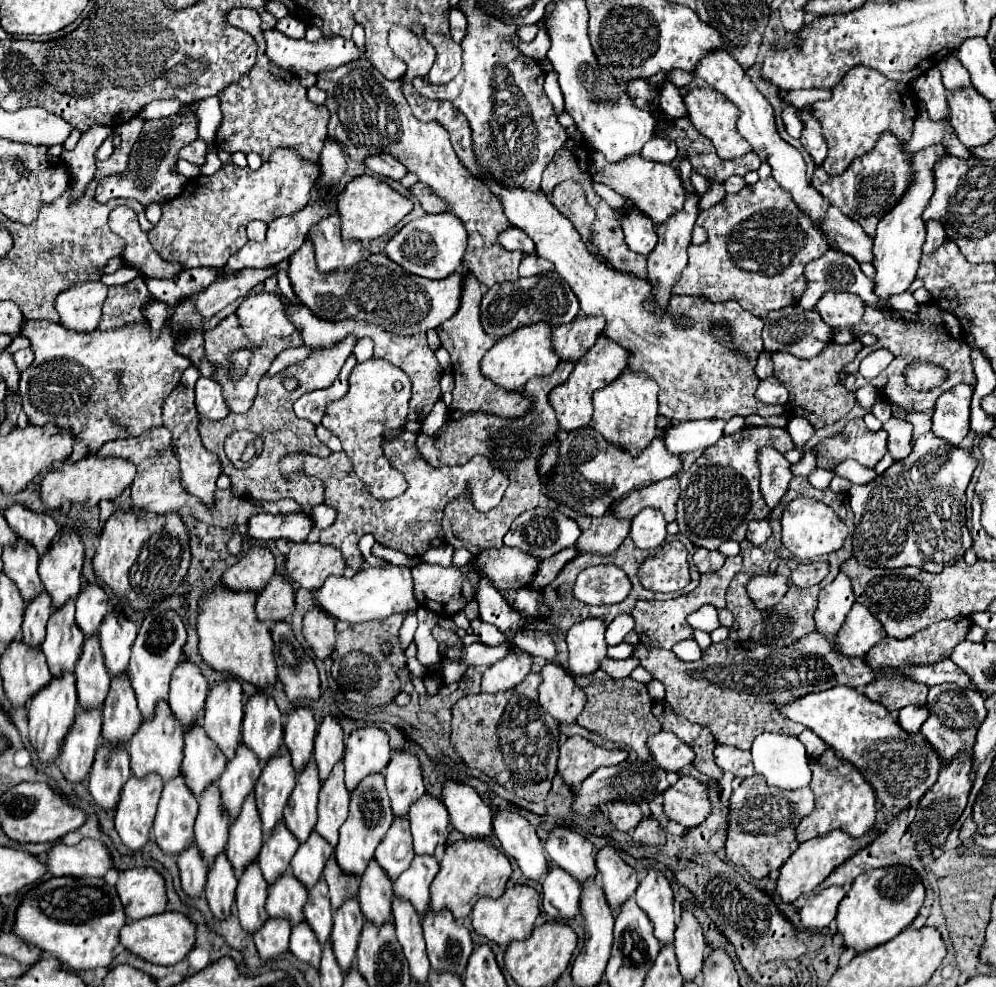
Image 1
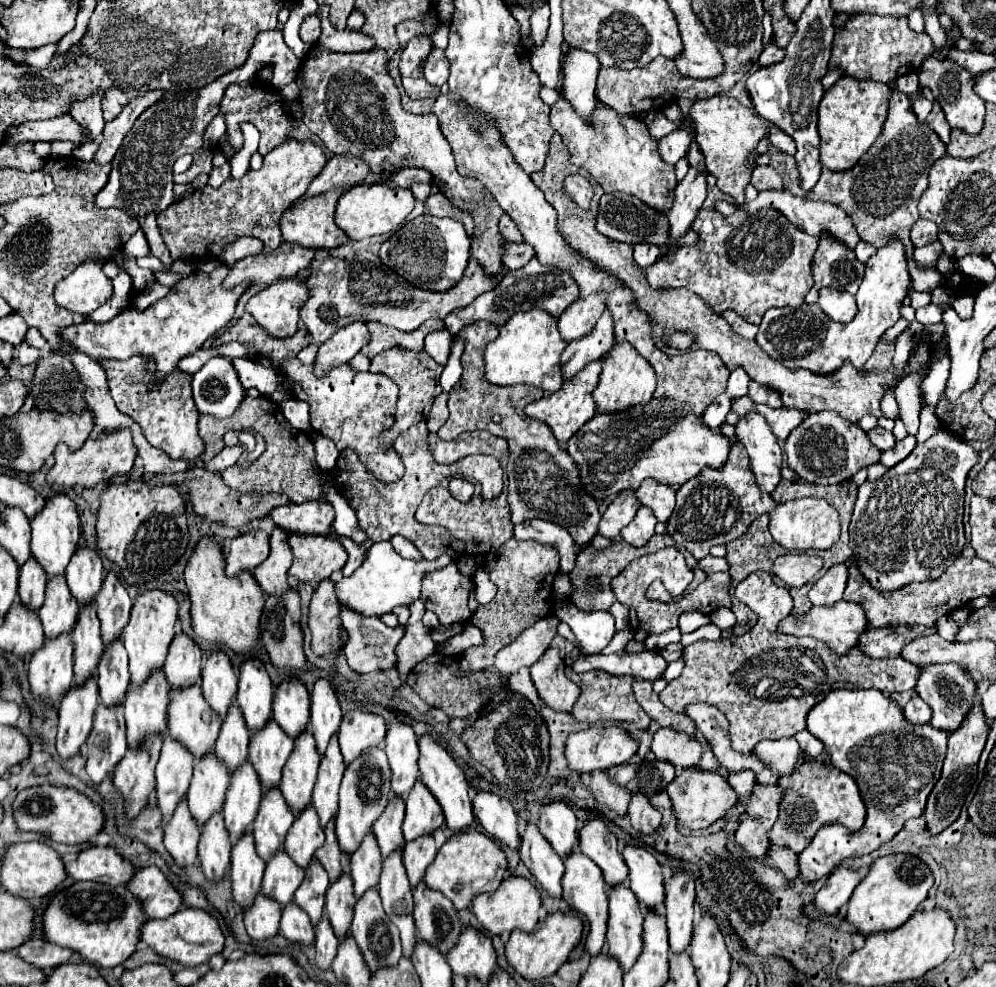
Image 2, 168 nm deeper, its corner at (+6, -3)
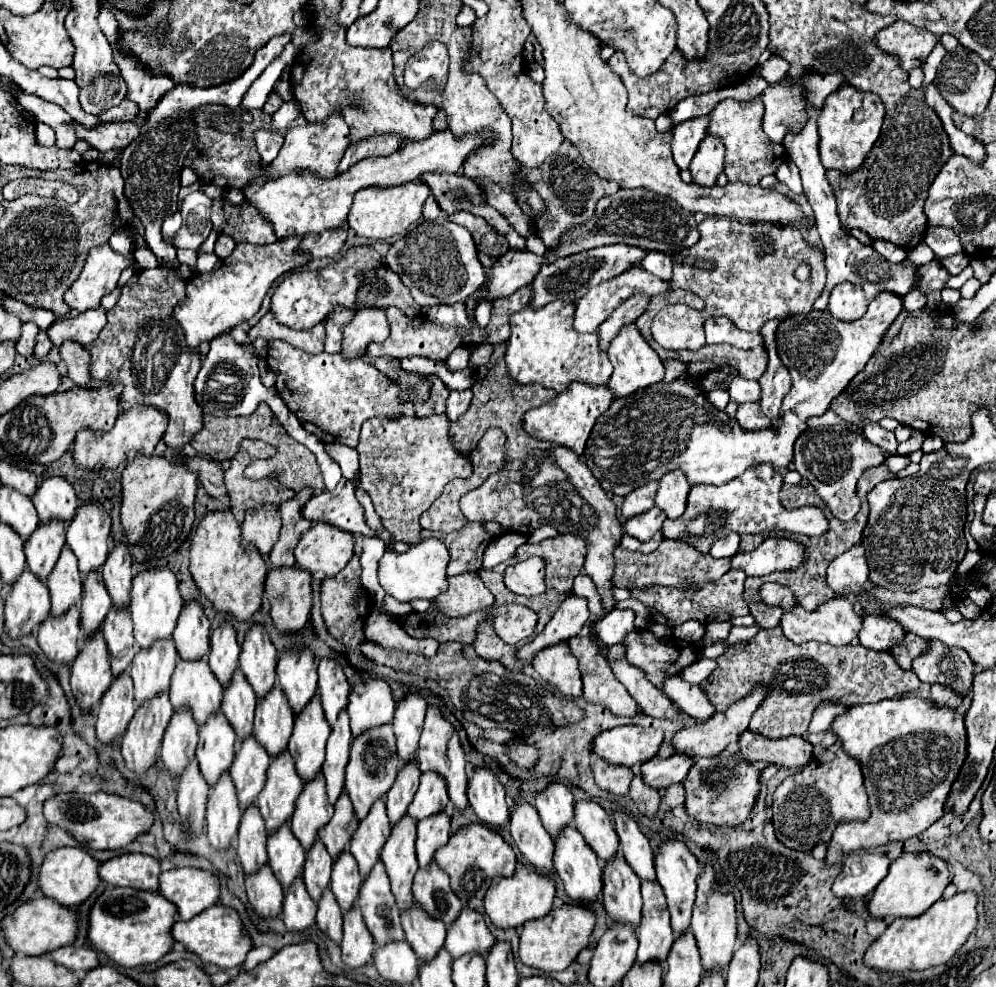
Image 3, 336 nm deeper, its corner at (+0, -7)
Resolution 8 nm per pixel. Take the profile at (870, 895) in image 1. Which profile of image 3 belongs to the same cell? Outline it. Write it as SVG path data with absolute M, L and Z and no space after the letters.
M903 852L889 866L889 874L879 882L879 888L869 898L867 910L873 918L915 918L929 910L943 894L949 884L947 862L933 854L911 854Z

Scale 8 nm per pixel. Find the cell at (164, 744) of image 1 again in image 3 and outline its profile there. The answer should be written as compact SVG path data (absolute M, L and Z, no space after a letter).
M159 640L149 650L139 650L133 658L129 676L135 684L135 704L143 704L159 692L169 690L169 682L179 656L171 640Z

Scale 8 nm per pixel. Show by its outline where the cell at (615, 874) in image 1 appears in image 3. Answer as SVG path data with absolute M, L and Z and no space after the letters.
M581 800L575 804L575 828L601 862L609 862L617 856L619 836L615 832L615 822L597 802Z

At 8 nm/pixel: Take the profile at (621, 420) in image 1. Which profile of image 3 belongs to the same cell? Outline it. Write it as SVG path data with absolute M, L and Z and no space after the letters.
M625 326L613 340L611 346L607 350L609 360L613 364L613 374L611 380L607 382L607 388L613 392L615 398L623 398L623 396L631 396L631 392L637 392L641 388L649 388L651 384L657 384L663 380L663 362L661 358L655 354L655 350L643 340L643 336L639 334L637 326Z

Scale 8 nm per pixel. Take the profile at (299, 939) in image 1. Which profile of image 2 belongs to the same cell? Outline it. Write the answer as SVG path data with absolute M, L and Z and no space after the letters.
M287 904L283 908L281 914L281 922L279 922L279 930L287 940L293 942L301 942L301 944L313 944L313 924L309 920L309 914L301 908L297 908L297 904Z

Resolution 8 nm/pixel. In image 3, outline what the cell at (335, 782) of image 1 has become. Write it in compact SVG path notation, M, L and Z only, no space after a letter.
M341 712L337 718L337 724L331 730L331 736L327 740L327 758L323 764L323 776L327 784L327 796L329 802L335 804L339 794L343 792L343 780L345 780L345 768L349 760L349 748L351 748L351 730L349 730L349 716L347 712Z

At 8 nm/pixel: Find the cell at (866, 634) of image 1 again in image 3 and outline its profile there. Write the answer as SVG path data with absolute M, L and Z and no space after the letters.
M831 598L813 612L807 612L805 608L797 606L793 612L783 614L781 618L783 634L795 644L817 640L817 642L829 642L833 646L847 646L853 640L857 640L861 626L863 626L863 616L855 612L853 602L849 602L847 598Z

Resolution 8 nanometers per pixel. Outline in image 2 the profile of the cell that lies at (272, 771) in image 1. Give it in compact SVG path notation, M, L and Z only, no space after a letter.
M273 718L269 720L269 724L265 724L265 728L251 732L249 760L261 778L263 792L279 784L281 770L291 750L293 740L283 732L283 728Z

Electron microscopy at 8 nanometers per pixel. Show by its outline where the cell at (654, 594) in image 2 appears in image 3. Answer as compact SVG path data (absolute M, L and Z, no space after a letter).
M663 540L661 546L651 554L617 548L613 552L613 558L615 558L615 574L611 580L619 588L647 588L651 584L661 584L661 586L687 584L691 592L697 592L703 588L703 584L719 580L729 570L729 558L715 560L711 554L699 554L693 546L681 540Z

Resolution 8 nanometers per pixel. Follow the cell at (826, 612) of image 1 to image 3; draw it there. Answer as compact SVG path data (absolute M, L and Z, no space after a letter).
M861 544L837 556L837 560L831 562L827 568L827 584L833 590L833 598L859 594L867 580L869 570L865 560L865 548Z

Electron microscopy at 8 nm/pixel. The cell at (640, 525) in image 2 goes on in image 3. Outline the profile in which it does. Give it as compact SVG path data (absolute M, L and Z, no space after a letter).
M651 508L639 516L629 518L623 524L623 530L625 530L625 534L637 538L639 542L649 542L653 538L653 534L661 530L665 518L667 518L665 512L661 512L659 508Z

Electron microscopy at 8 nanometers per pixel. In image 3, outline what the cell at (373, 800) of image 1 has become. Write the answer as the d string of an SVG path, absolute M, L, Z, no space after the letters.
M391 724L369 730L363 736L353 740L351 760L349 760L347 772L345 772L345 792L349 794L349 798L353 802L353 810L355 810L355 816L357 816L359 822L367 816L367 812L371 810L375 800L385 798L385 794L393 786L395 776L399 774L401 766L403 766L403 762L397 756L395 736L393 736Z

